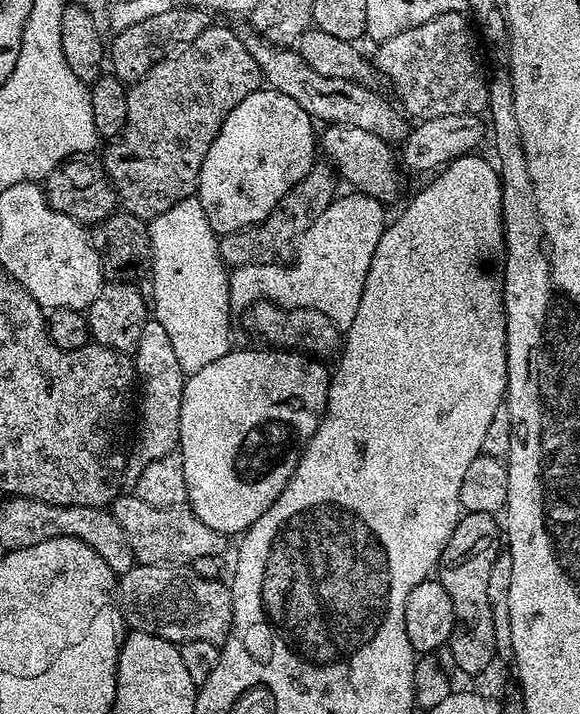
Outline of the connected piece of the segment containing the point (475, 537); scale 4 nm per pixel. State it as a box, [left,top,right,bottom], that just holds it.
[438,512,502,676]

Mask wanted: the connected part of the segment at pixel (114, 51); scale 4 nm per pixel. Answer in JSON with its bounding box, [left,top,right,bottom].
[106,6,214,86]

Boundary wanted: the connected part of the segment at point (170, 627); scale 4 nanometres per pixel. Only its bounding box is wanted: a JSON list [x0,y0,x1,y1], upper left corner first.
[118,564,232,646]

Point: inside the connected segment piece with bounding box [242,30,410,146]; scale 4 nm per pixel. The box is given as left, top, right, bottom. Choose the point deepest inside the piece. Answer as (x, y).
(336, 101)

